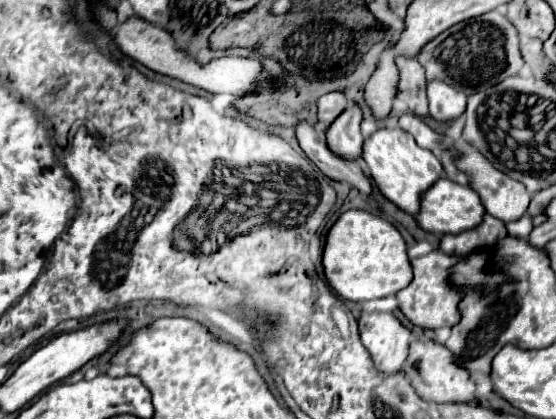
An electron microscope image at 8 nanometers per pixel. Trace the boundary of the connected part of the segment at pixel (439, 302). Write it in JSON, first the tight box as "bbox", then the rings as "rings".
{"bbox":[396,250,460,328],"rings":[[[432,250],[430,254],[426,256],[420,256],[420,258],[414,258],[412,260],[412,270],[414,270],[414,280],[396,294],[398,298],[398,304],[400,304],[400,310],[402,314],[414,324],[414,326],[420,326],[420,328],[440,328],[440,326],[454,326],[460,316],[458,316],[458,300],[460,300],[460,294],[454,292],[446,278],[448,278],[448,272],[450,268],[458,262],[460,258],[456,256],[446,256],[444,252],[440,250]]]}

